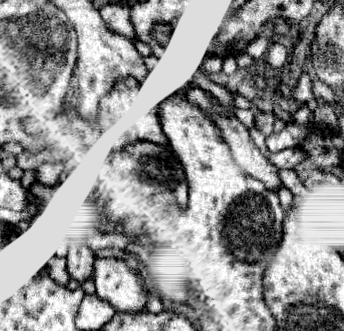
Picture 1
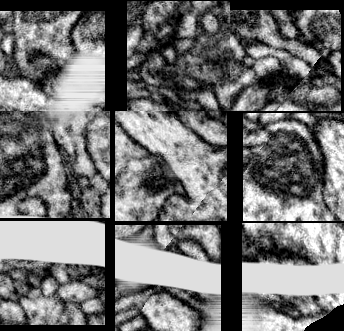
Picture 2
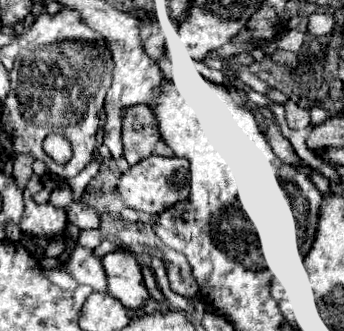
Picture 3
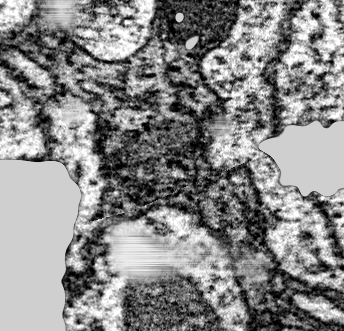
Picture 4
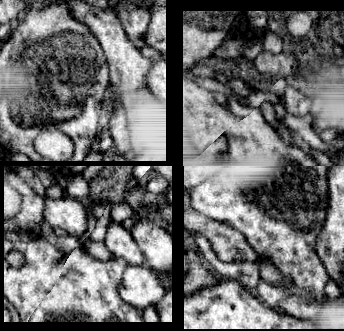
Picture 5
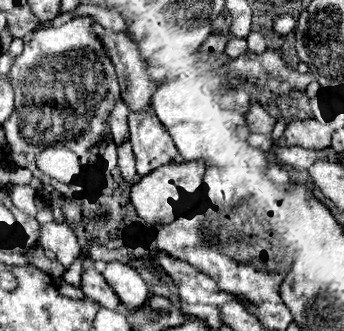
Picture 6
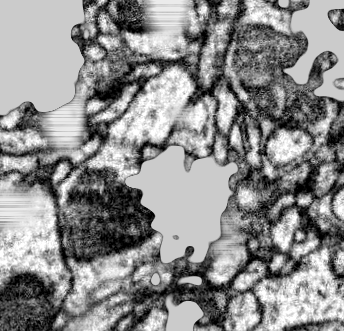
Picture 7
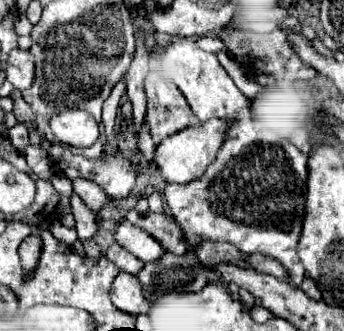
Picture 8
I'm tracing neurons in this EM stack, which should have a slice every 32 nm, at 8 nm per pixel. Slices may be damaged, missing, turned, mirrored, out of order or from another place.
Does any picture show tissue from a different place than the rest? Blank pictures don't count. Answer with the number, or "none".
4

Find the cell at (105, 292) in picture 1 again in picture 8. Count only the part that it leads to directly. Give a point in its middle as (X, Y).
(147, 249)

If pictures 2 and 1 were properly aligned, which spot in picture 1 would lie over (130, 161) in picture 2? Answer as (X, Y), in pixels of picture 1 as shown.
(143, 139)

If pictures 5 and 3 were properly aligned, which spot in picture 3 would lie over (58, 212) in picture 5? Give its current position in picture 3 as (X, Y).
(40, 220)

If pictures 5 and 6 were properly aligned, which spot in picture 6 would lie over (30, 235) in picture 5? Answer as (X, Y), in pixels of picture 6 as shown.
(20, 257)

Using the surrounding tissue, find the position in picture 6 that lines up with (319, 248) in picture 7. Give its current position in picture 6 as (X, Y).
(31, 268)

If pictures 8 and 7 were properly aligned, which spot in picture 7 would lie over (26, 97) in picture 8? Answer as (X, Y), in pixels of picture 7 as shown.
(335, 111)

